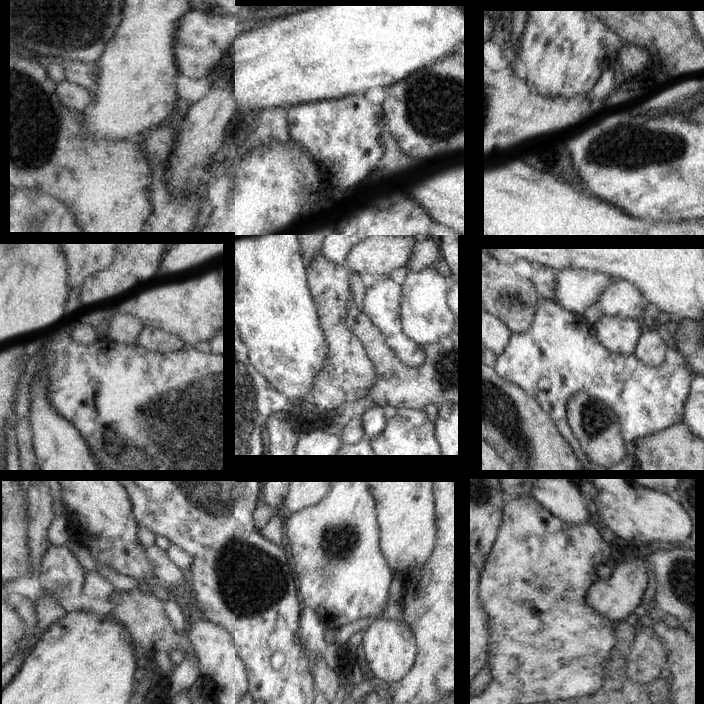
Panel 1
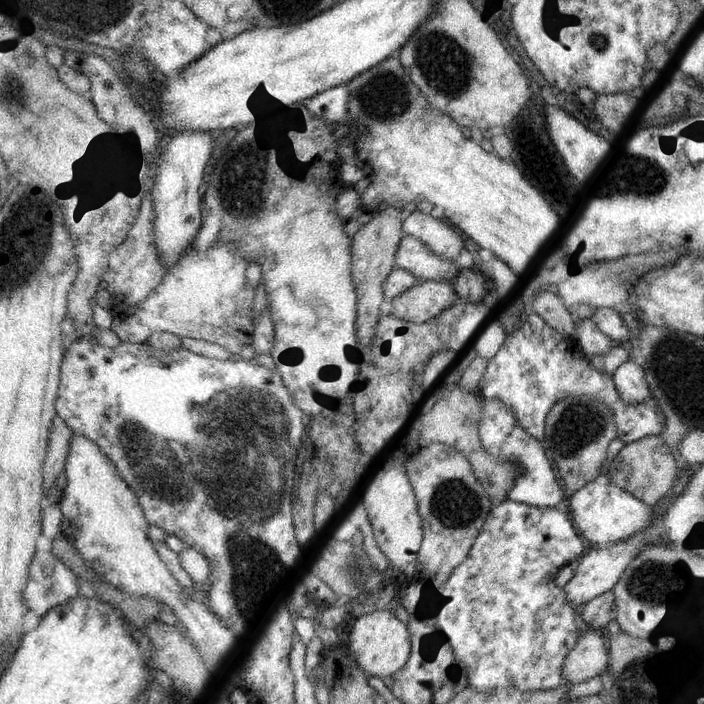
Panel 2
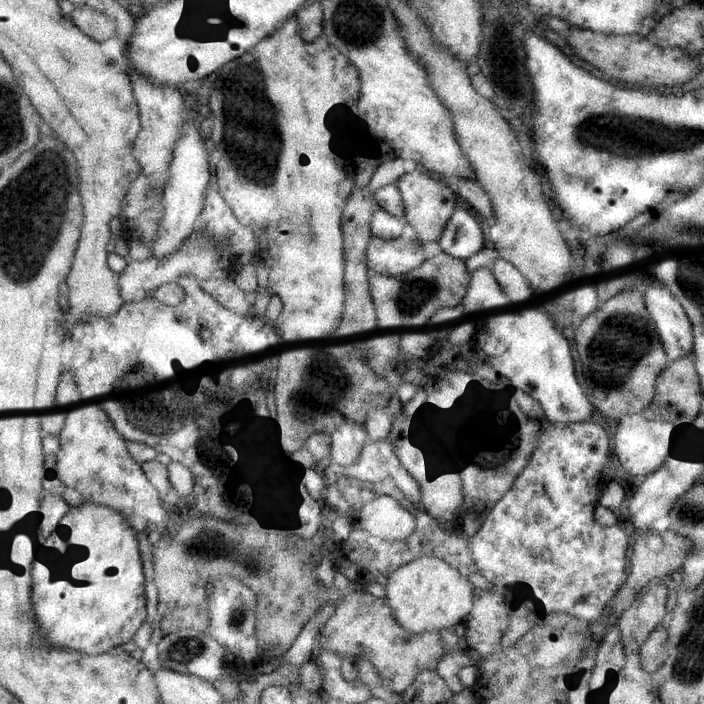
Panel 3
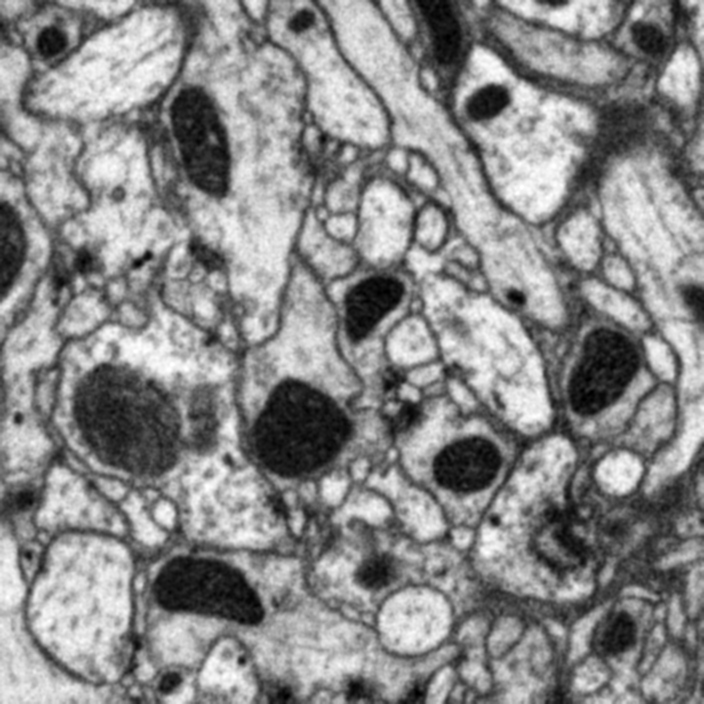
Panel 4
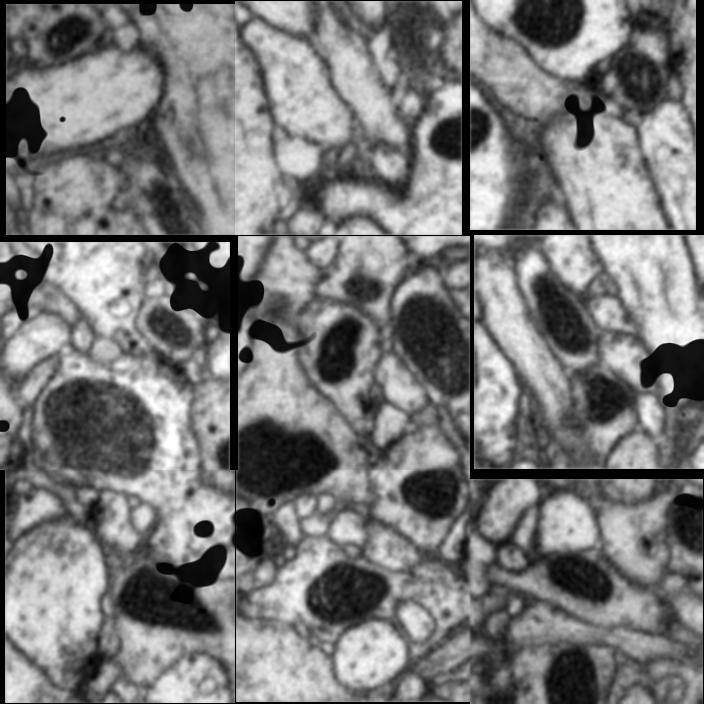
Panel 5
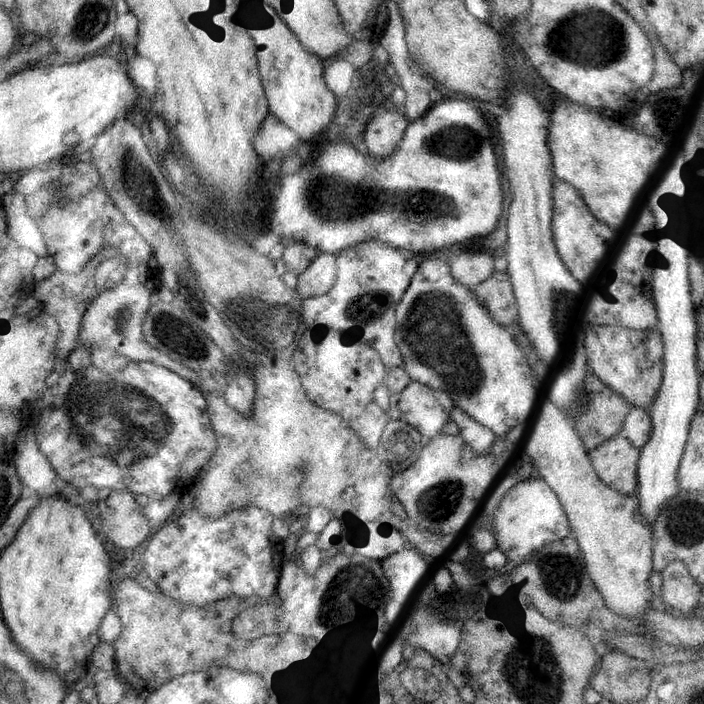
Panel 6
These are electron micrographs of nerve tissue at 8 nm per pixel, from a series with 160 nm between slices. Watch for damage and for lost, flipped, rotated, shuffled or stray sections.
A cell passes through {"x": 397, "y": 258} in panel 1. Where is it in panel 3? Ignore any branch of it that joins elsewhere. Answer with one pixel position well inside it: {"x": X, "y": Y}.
{"x": 399, "y": 256}

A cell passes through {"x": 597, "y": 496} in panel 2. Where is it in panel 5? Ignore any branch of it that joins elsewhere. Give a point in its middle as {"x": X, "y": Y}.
{"x": 568, "y": 524}

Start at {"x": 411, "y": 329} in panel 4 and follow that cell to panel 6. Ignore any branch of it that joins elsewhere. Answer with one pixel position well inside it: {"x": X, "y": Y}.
{"x": 417, "y": 406}

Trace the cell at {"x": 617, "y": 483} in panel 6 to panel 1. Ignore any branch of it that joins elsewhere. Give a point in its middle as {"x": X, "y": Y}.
{"x": 674, "y": 461}

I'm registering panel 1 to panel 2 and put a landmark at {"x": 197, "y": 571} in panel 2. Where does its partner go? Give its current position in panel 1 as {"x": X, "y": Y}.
{"x": 183, "y": 561}

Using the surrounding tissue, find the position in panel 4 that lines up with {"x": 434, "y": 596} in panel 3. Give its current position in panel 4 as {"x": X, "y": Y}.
{"x": 419, "y": 616}

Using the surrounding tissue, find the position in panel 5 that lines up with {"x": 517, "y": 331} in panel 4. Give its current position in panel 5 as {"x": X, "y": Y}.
{"x": 496, "y": 364}

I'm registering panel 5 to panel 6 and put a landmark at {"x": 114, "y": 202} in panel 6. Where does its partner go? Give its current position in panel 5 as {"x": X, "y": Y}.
{"x": 116, "y": 200}

